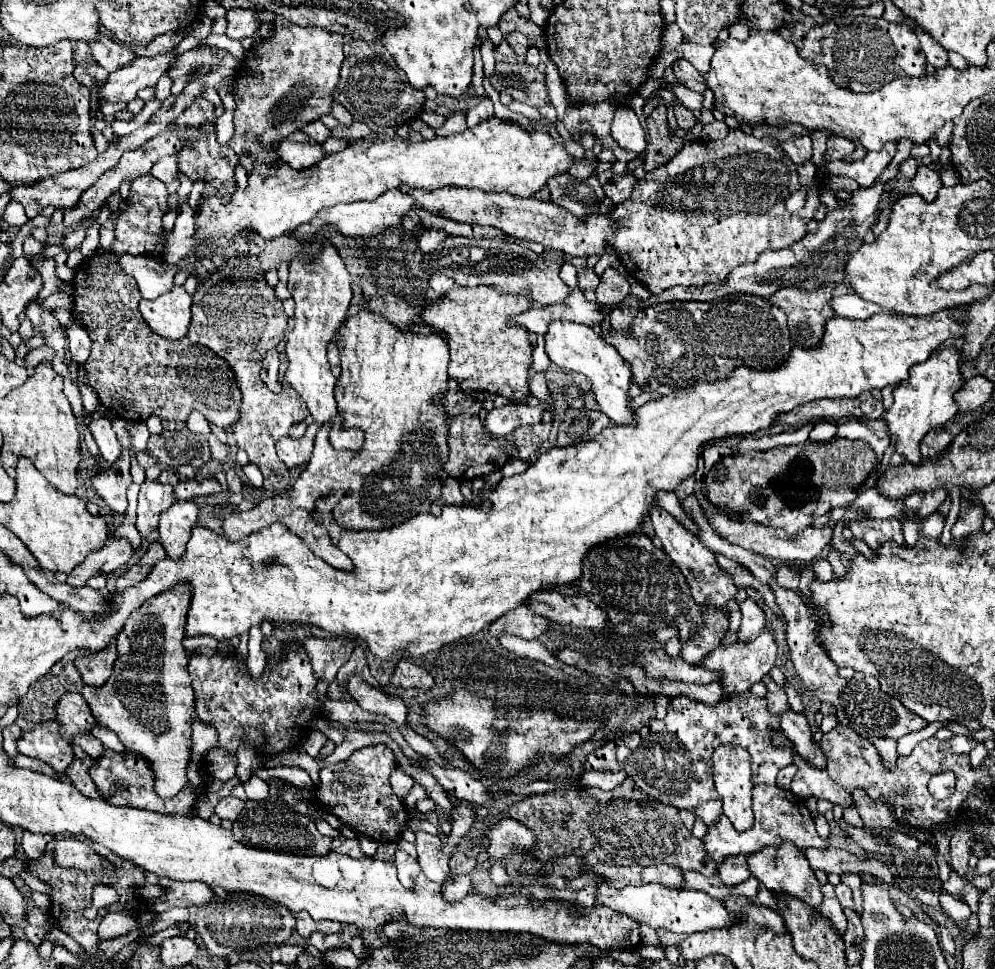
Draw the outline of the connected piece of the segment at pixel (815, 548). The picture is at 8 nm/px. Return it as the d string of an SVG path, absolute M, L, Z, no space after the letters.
M708 514L708 520L710 520L710 526L716 530L716 534L722 536L724 540L728 540L730 544L742 546L742 548L752 550L752 552L756 552L760 556L766 556L766 558L778 558L784 564L788 564L788 562L806 564L806 562L816 560L820 556L820 552L830 544L832 528L834 528L834 522L828 522L822 528L808 526L802 532L788 534L780 528L768 528L768 526L760 526L760 524L752 524L752 522L738 522L738 520L732 520L728 516L722 516L722 514L712 514L712 516Z

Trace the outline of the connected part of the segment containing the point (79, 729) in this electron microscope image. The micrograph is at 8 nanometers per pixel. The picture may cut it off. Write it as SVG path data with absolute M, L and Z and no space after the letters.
M64 692L54 712L56 712L56 722L60 724L60 734L64 738L88 732L92 724L96 724L86 700L76 692Z

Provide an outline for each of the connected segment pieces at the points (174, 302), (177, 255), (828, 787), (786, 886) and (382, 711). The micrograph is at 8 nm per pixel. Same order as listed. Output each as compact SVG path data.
M174 286L156 300L142 300L140 312L154 334L166 340L178 340L188 332L190 304L190 294L182 286Z
M188 202L182 204L180 214L176 218L174 230L170 234L166 234L166 244L164 244L164 256L162 260L166 264L178 264L182 258L194 256L209 273L217 271L216 266L211 259L199 257L194 248L194 210L190 208Z
M792 752L792 764L798 768L790 790L796 792L798 796L816 796L816 798L826 798L832 804L838 804L842 808L846 806L854 806L854 800L844 792L844 788L840 788L836 782L830 780L830 776L820 770L820 768L812 768L806 760L802 760L802 756L798 752Z
M784 840L784 844L774 846L774 848L764 848L762 852L752 852L748 856L748 866L750 872L770 890L776 894L792 894L800 900L804 900L806 904L810 904L812 908L820 906L822 894L820 894L820 884L814 876L814 870L810 868L804 852L800 848L796 848L790 840Z
M348 678L348 694L358 702L358 706L376 716L388 716L398 728L408 728L406 724L406 704L402 698L382 692L382 688L372 688L360 678Z

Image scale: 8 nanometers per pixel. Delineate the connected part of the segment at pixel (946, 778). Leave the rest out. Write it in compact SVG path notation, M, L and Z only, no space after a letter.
M942 772L942 774L932 776L932 780L928 784L928 790L938 800L944 800L944 798L952 796L952 792L954 792L954 774L952 772Z

